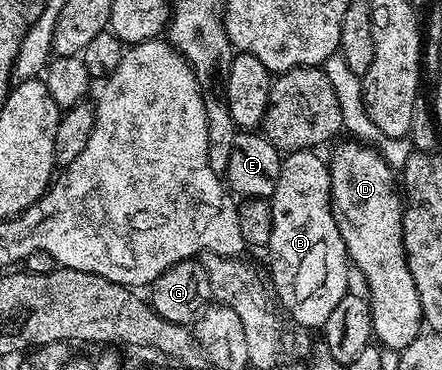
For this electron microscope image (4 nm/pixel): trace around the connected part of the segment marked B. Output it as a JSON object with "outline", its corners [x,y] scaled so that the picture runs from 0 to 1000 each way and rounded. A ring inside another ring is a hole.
{"outline":[[[710,405],[654,414],[638,435],[620,524],[609,532],[615,568],[615,632],[606,662],[609,765],[615,770],[618,797],[631,824],[638,819],[656,841],[656,854],[670,873],[710,892],[726,889],[742,849],[751,849],[756,830],[769,819],[769,805],[783,800],[794,776],[792,735],[796,746],[796,716],[783,686],[778,643],[769,643],[769,622],[760,611],[760,589],[747,554],[747,446],[735,430],[726,432],[719,416]]]}

